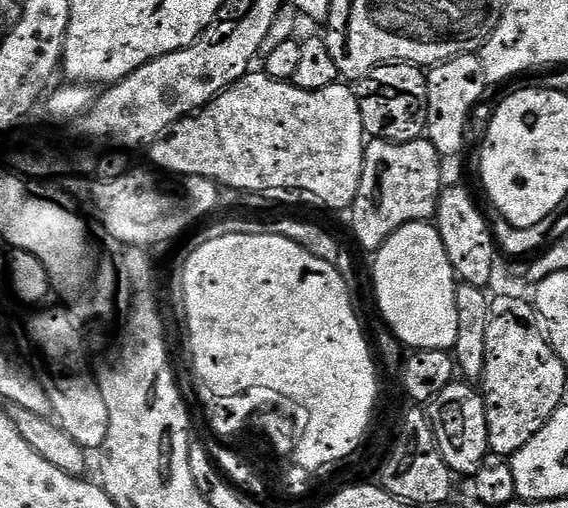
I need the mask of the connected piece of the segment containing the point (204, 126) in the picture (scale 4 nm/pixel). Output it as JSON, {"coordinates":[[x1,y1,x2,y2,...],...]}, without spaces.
{"coordinates":[[250,72,234,83,233,86,229,86,217,98,211,99,210,102,201,107,196,116,178,119,164,134,154,139,147,150,149,151,149,158,154,162,152,165,158,171,168,172,173,176,183,174,203,175,204,178,211,178,222,187,230,186,233,190,306,190,307,193,314,194,323,205,330,206,333,210,348,211,357,199,357,193,361,187,361,177,365,167,367,135,363,124,363,116,359,112,356,93,350,87,348,90,344,85,328,86,322,90,304,90,294,86,292,81,281,82,277,78,269,77,264,72,258,72,258,74]]}

